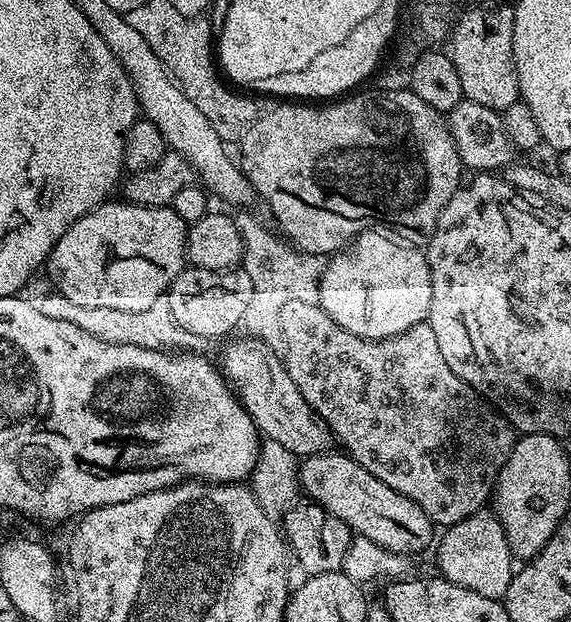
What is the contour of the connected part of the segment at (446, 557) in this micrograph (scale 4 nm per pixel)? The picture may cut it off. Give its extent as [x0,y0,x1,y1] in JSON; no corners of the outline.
[437,509,513,601]

